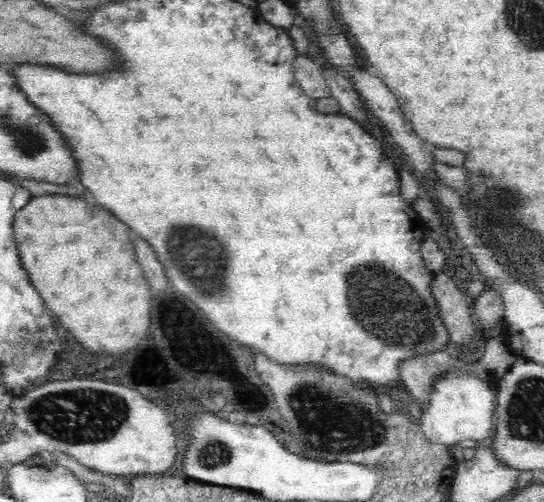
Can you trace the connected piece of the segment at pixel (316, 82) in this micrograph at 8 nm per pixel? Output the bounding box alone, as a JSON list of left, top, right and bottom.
[294,54,332,102]

